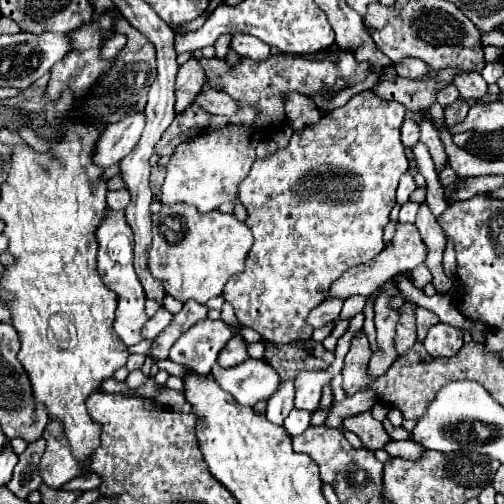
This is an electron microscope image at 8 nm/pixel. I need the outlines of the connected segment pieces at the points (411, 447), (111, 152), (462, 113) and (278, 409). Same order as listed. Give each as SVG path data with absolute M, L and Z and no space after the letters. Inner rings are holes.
M389 441L385 451L393 457L405 457L405 459L419 459L423 453L423 447L415 441Z
M145 113L129 115L127 119L107 127L95 147L93 161L101 167L109 167L127 157L137 145L141 131L145 127Z
M457 99L455 103L451 103L449 107L445 107L445 123L447 125L455 125L455 123L461 123L465 117L467 117L467 111L469 107L465 103L459 103L461 99Z
M287 379L287 381L281 381L279 389L267 399L267 419L271 423L277 423L277 425L283 425L283 419L289 415L289 411L293 409L293 395L295 395L295 389L293 389L293 381Z

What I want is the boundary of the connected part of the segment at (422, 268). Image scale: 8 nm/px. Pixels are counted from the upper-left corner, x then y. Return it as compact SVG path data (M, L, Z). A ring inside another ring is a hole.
M422 263L411 271L411 280L415 287L421 290L423 290L428 283L432 282L432 275L425 263Z

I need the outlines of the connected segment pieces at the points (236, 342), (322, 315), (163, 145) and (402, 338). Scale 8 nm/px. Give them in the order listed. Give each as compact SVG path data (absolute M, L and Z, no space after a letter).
M235 335L235 339L231 339L227 343L227 347L223 347L223 351L219 353L219 359L217 363L221 367L235 367L239 363L243 363L245 359L249 359L247 355L247 343L241 335Z
M327 299L319 307L315 307L311 311L311 315L307 315L307 325L311 325L313 329L321 329L323 325L327 325L329 321L335 321L339 317L341 307L343 307L343 299Z
M189 105L187 111L183 111L183 115L175 115L171 127L167 127L163 137L155 145L155 153L159 157L169 157L179 143L199 135L199 131L207 127L205 123L209 123L209 113L205 113L199 105Z
M407 301L401 309L401 319L397 323L397 337L395 337L395 347L399 355L403 355L415 343L415 315L413 315L415 307L417 307L415 303Z

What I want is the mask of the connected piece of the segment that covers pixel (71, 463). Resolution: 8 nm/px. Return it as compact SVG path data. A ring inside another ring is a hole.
M49 421L43 431L43 439L47 441L47 451L43 455L43 461L39 463L39 473L45 485L59 489L81 473L81 465L69 451L61 423Z

